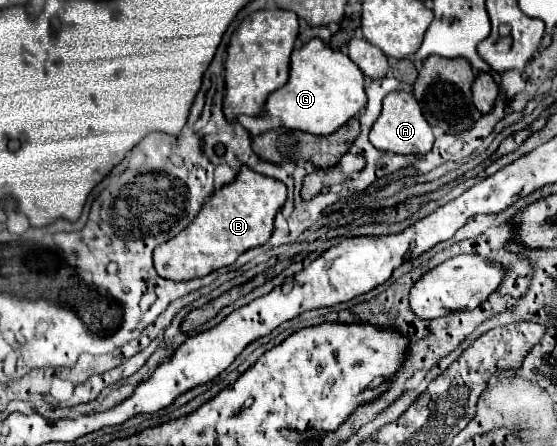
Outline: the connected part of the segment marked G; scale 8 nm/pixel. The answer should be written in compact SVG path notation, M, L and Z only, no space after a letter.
M320 39L308 41L302 49L294 49L288 83L274 91L264 107L264 117L280 117L284 127L306 131L312 135L328 135L356 117L366 107L364 75L342 51L330 49Z

